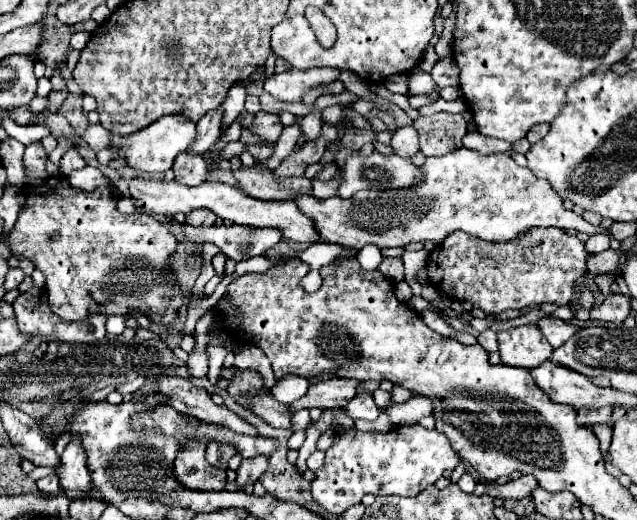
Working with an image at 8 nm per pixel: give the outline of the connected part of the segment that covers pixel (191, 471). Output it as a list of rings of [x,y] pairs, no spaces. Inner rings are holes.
[[[190,442],[176,456],[176,480],[182,486],[192,486],[194,490],[224,490],[226,472],[212,468],[206,458],[204,442]]]

